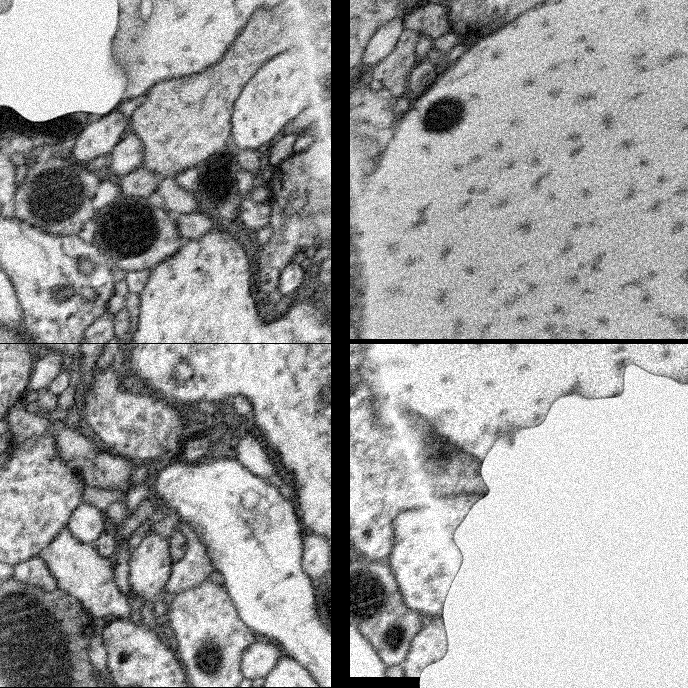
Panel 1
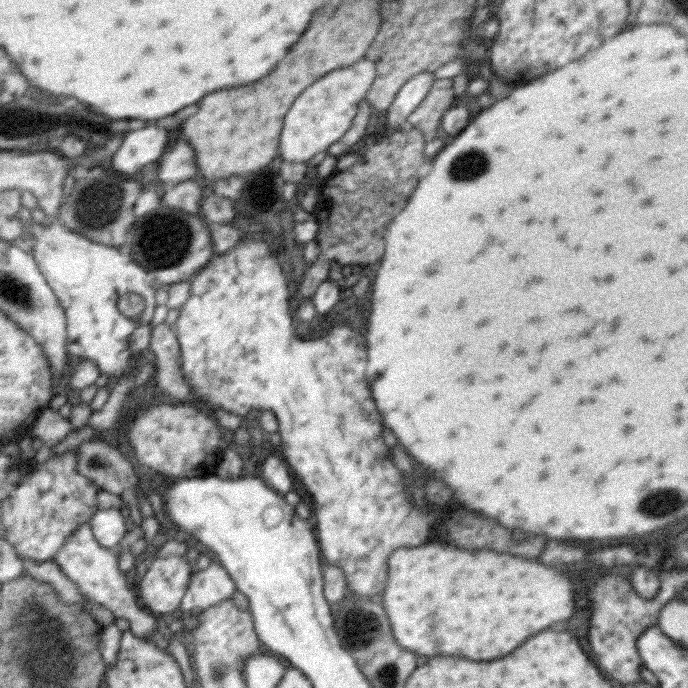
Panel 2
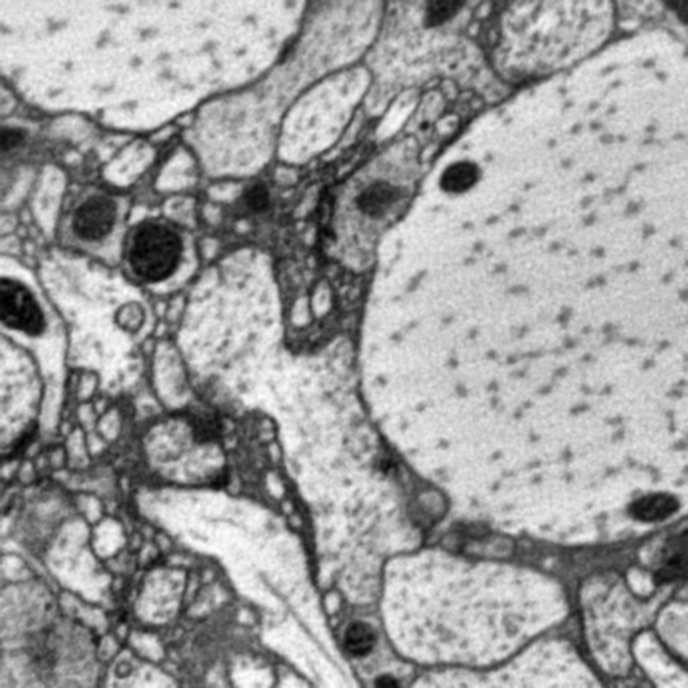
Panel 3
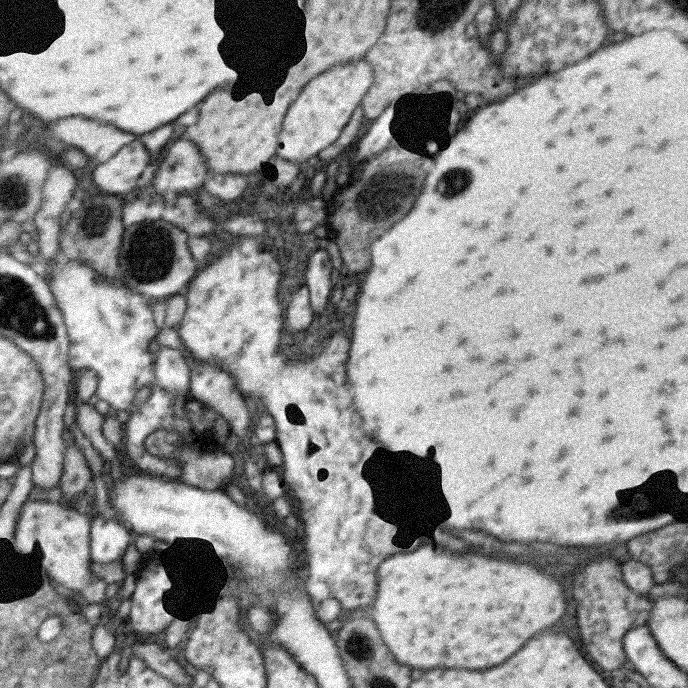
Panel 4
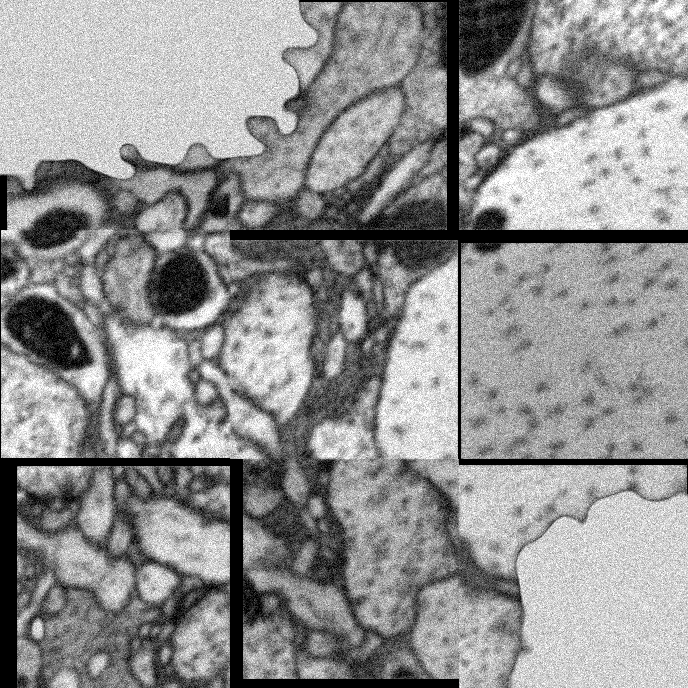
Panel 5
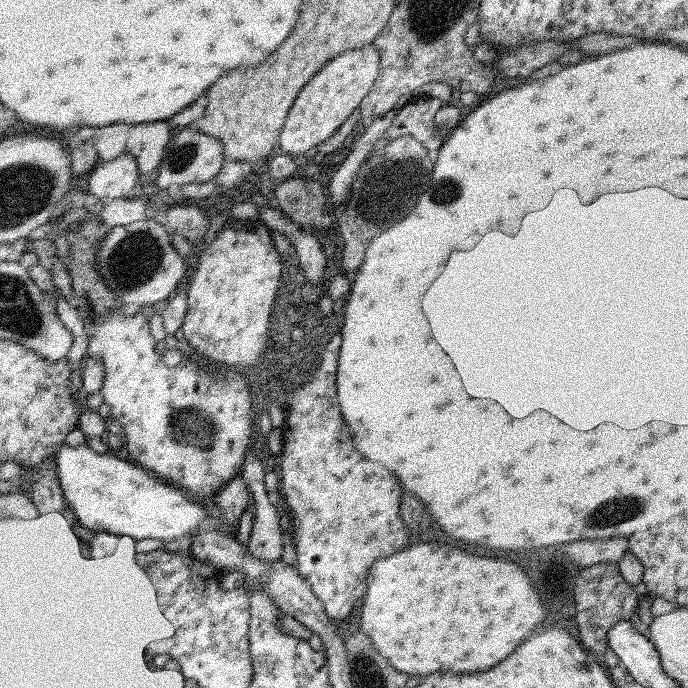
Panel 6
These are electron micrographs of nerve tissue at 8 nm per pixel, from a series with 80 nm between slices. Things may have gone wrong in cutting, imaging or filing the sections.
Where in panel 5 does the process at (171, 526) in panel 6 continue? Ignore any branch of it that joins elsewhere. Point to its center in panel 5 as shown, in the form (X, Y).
(195, 545)

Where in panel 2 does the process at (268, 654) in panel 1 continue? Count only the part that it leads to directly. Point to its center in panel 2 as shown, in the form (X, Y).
(262, 673)

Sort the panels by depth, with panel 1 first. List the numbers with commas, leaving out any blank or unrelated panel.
1, 2, 3, 4, 5, 6

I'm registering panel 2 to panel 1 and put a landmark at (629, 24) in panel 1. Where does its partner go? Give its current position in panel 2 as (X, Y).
(666, 83)

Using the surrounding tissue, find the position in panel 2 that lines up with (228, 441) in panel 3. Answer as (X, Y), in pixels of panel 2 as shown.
(230, 432)

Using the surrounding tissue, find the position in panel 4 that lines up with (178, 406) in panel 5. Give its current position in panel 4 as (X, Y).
(142, 377)

